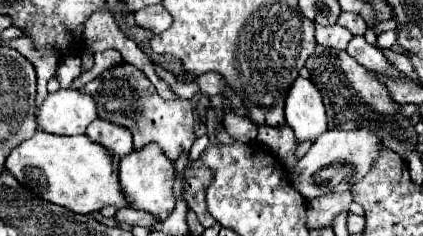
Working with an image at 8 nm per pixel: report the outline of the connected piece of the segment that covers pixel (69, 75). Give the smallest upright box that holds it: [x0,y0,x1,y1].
[56,56,82,88]

